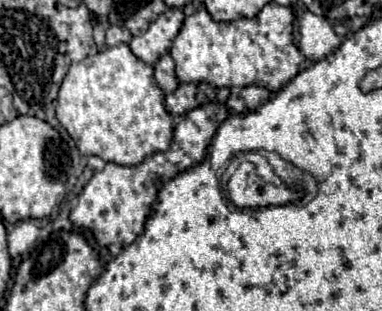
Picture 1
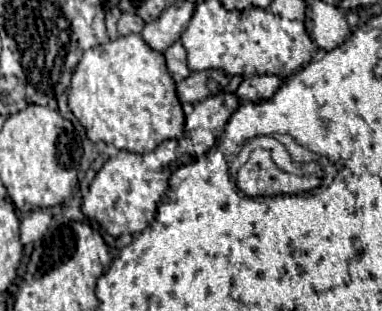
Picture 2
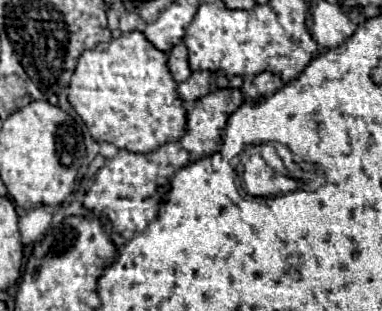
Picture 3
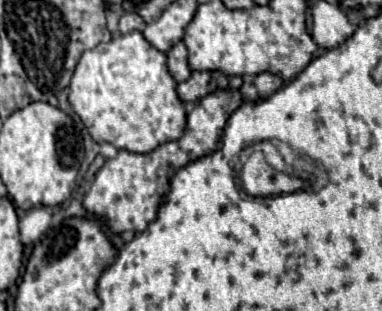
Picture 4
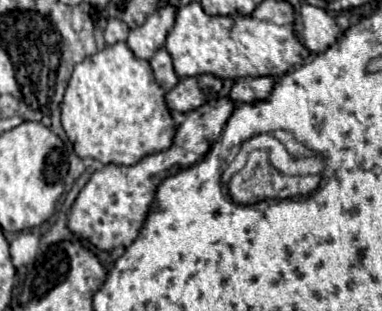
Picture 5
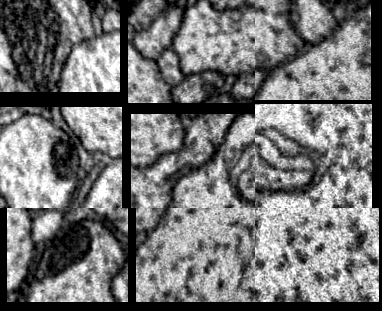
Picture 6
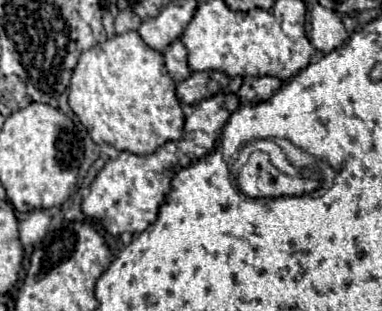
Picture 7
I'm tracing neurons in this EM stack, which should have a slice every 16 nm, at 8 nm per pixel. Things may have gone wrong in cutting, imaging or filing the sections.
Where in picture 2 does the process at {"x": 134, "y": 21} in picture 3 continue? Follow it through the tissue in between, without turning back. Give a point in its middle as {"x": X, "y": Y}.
{"x": 129, "y": 23}

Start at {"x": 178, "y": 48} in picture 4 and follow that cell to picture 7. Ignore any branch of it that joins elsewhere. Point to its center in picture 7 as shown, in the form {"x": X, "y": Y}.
{"x": 176, "y": 55}

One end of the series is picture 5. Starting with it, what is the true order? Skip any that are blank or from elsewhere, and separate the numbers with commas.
5, 6, 2, 7, 1, 4, 3

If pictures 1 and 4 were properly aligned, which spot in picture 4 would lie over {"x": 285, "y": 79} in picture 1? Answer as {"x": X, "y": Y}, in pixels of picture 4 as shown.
{"x": 297, "y": 67}

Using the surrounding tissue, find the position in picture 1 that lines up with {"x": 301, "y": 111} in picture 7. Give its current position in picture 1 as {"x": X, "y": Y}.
{"x": 291, "y": 122}

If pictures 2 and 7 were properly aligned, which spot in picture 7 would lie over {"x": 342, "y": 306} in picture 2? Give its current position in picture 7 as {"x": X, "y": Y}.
{"x": 343, "y": 307}

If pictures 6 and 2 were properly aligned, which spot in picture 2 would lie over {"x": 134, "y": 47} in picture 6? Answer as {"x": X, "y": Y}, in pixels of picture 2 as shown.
{"x": 142, "y": 39}

